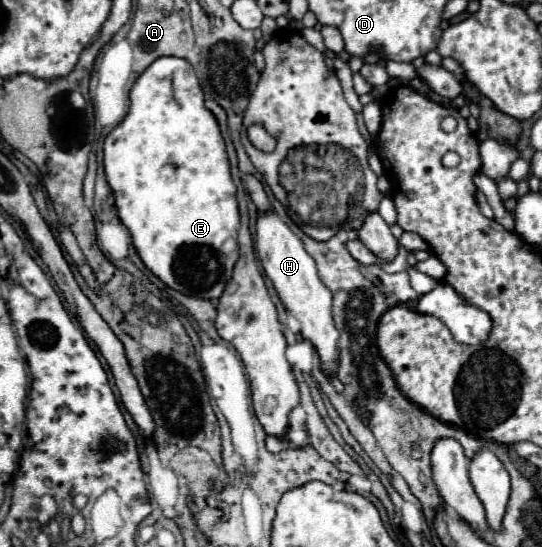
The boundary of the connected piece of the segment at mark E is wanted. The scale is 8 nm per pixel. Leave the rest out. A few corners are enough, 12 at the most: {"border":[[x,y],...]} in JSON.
{"border":[[158,58],[104,140],[146,268],[220,298],[240,214],[188,62]]}

